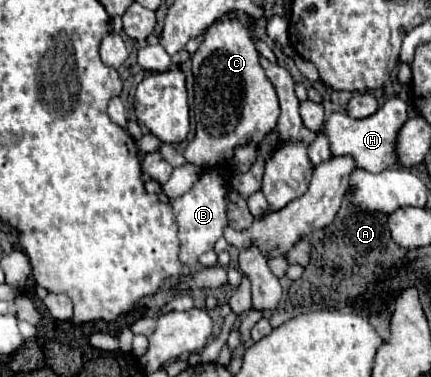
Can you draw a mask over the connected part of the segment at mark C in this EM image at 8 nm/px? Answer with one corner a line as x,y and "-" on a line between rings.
231,18
209,28
207,38
193,54
193,74
197,132
183,152
187,162
203,170
229,164
237,148
247,144
259,146
275,130
279,100
259,64
259,52
253,46
251,34
239,20

